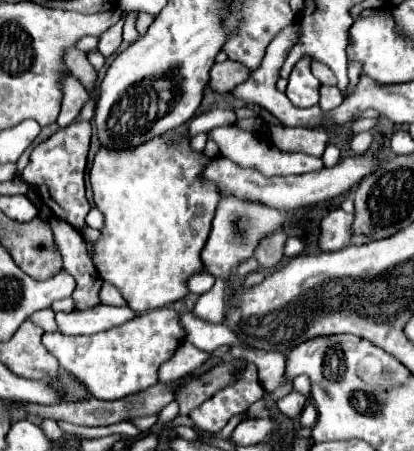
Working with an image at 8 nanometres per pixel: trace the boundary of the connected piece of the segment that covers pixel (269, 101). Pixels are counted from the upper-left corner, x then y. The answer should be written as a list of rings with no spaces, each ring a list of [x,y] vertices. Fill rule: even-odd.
[[[298,24],[286,26],[286,28],[270,42],[270,46],[266,48],[266,56],[264,56],[262,64],[260,64],[256,70],[250,70],[248,80],[244,80],[242,84],[238,84],[238,86],[232,90],[232,96],[238,98],[238,100],[242,100],[244,104],[256,104],[256,106],[268,110],[268,112],[270,112],[274,118],[278,118],[284,126],[306,126],[306,128],[308,128],[308,126],[320,126],[320,124],[324,124],[324,112],[322,112],[318,106],[312,106],[312,108],[306,108],[306,110],[304,110],[304,108],[294,108],[294,106],[290,104],[290,100],[286,98],[286,94],[276,90],[276,80],[278,80],[280,66],[282,66],[282,62],[284,62],[284,58],[286,58],[288,48],[296,42],[296,38],[298,38]]]

